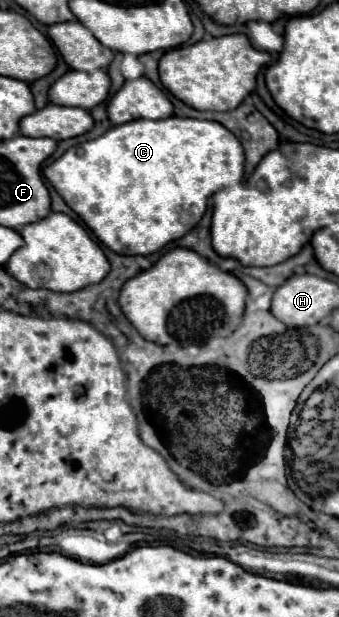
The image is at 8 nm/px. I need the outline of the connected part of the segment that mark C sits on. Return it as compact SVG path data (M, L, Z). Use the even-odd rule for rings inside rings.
M171 116L171 118L165 118L165 120L133 120L133 122L127 122L127 124L111 126L103 136L99 136L95 140L89 140L89 142L83 142L79 146L71 146L59 160L55 160L49 166L45 166L43 174L51 182L51 186L63 196L65 204L83 218L83 222L93 230L93 234L107 248L111 248L117 254L125 254L125 256L135 256L135 254L147 256L147 254L153 254L153 252L161 250L165 244L169 244L169 242L173 242L173 240L183 238L185 234L189 234L199 224L199 220L203 218L203 214L207 210L209 196L217 188L235 186L235 184L239 184L243 180L243 164L245 164L243 148L239 144L239 140L225 126L221 126L219 122L213 122L213 120L197 120L197 118Z

